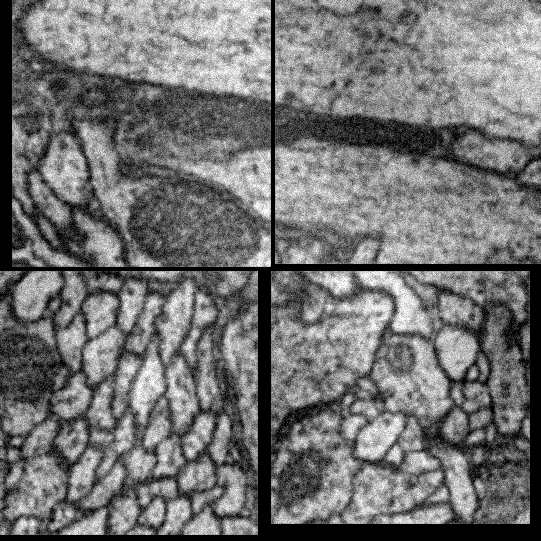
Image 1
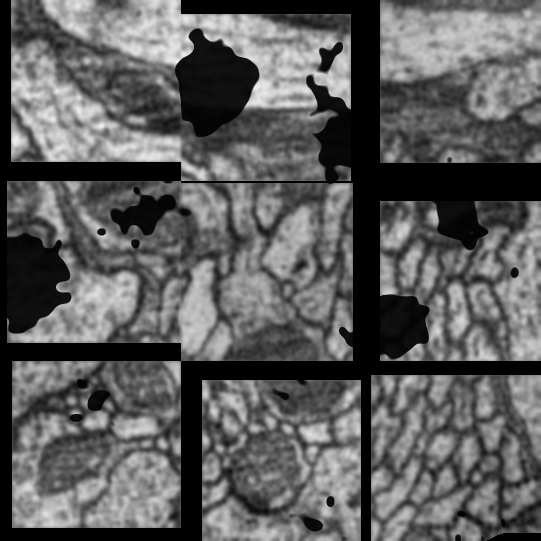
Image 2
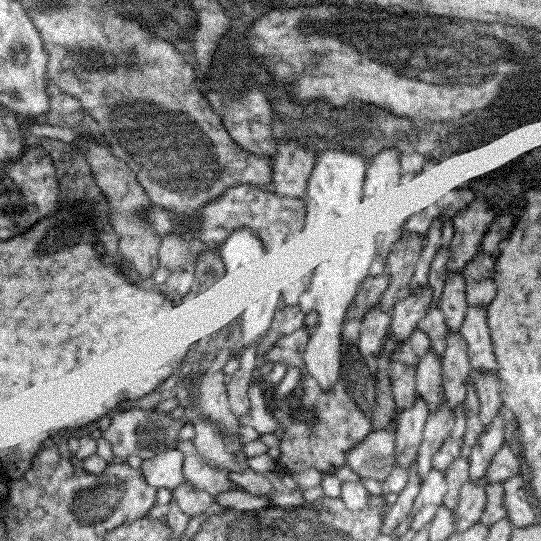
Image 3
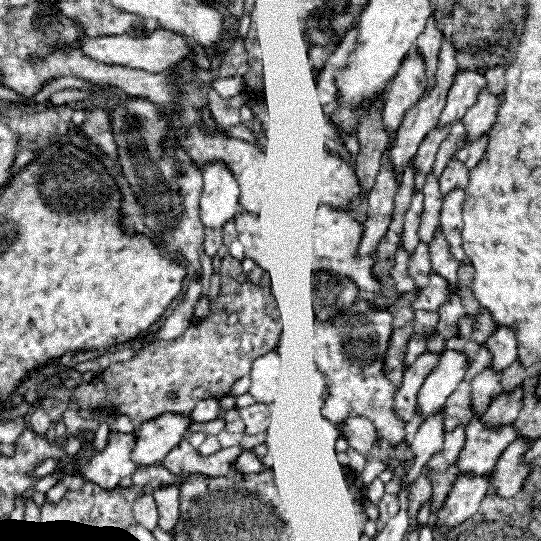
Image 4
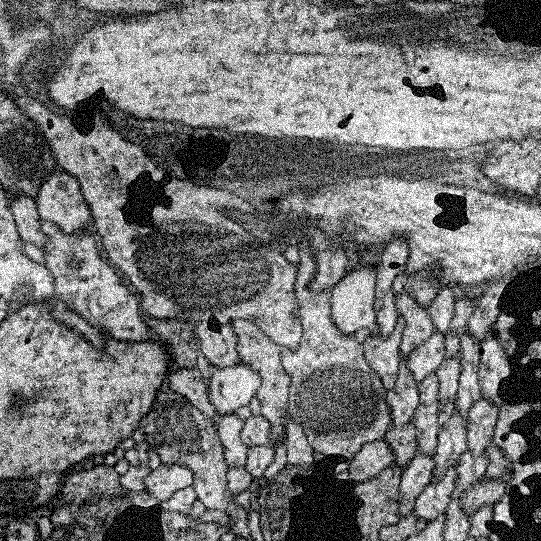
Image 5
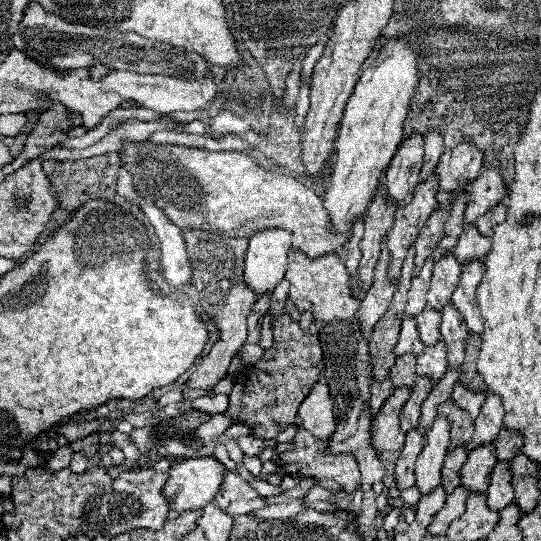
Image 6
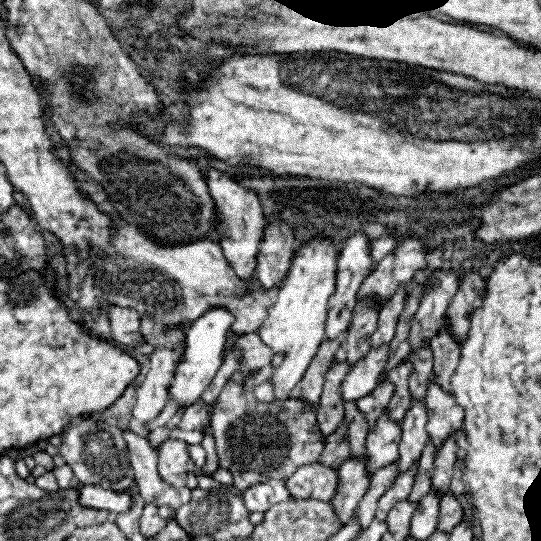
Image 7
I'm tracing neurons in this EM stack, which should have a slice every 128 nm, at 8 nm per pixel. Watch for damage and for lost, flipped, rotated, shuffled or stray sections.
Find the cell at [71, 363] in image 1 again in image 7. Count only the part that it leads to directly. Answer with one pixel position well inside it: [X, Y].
[309, 391]

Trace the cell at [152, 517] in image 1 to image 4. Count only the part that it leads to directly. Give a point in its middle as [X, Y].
[486, 386]

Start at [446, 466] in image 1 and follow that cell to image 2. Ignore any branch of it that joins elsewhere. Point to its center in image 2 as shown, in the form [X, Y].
[138, 382]

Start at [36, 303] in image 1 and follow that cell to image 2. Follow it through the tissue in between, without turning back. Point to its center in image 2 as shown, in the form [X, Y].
[291, 256]

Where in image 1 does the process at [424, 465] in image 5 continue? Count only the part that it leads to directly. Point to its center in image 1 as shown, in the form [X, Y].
[81, 475]

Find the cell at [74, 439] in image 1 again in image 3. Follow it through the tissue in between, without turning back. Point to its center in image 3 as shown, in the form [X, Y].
[387, 410]

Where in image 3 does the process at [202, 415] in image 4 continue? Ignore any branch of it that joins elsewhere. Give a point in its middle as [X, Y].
[240, 404]

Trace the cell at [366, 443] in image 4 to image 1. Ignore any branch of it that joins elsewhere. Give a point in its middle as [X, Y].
[22, 369]

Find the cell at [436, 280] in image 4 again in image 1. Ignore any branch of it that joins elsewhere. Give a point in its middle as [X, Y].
[125, 435]

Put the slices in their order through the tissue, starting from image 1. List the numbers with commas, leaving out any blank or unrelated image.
1, 5, 2, 7, 3, 6, 4

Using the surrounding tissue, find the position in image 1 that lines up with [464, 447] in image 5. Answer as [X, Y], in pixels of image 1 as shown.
[145, 423]

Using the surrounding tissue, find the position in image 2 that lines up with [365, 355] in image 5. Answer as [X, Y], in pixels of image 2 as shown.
[302, 317]

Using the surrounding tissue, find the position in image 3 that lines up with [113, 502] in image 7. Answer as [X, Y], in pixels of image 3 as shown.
[158, 477]

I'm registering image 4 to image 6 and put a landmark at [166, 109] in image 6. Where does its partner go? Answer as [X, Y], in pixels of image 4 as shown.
[116, 68]

